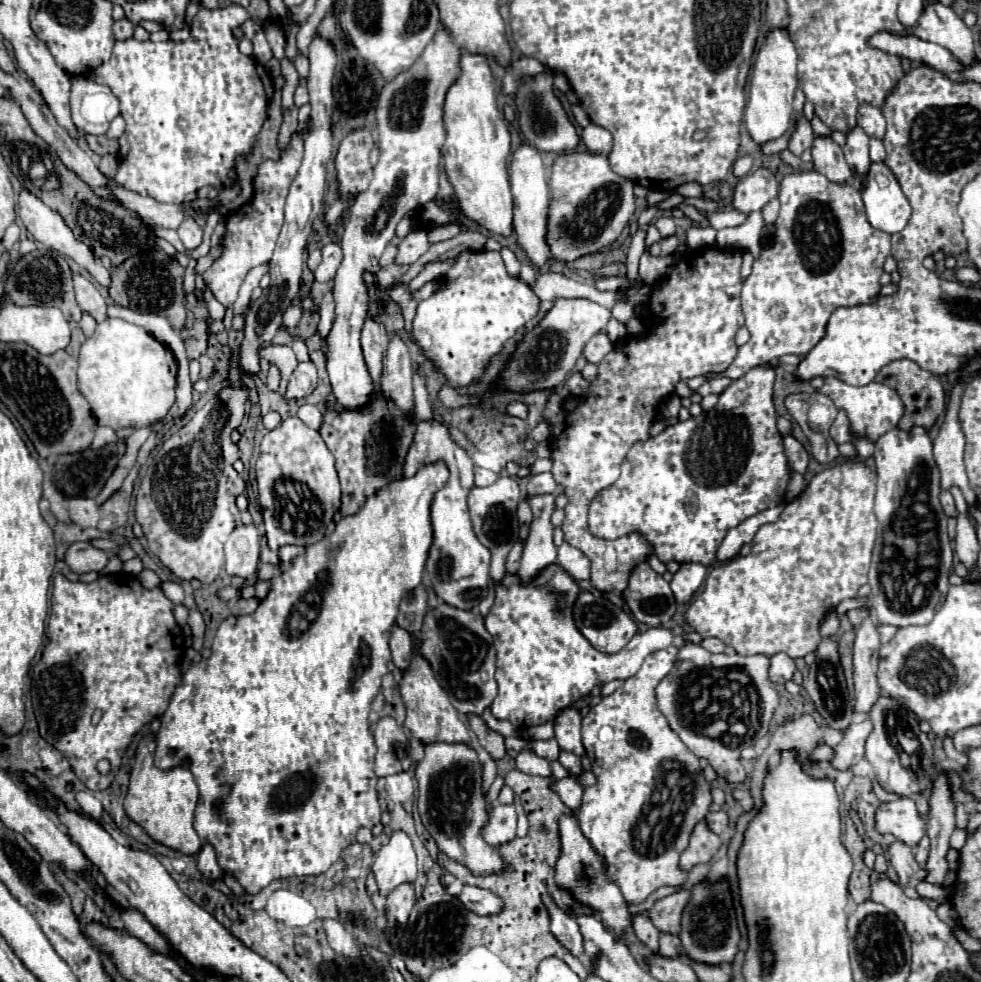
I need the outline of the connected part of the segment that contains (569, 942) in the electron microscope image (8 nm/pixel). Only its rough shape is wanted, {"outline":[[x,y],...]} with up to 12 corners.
{"outline":[[550,894],[542,902],[550,932],[568,952],[582,956],[580,928]]}

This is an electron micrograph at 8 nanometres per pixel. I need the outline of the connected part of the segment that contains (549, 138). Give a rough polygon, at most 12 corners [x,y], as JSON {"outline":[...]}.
{"outline":[[552,74],[524,76],[516,94],[518,126],[540,152],[580,142]]}

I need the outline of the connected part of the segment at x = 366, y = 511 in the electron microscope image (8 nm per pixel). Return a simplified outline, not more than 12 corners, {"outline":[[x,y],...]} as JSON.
{"outline":[[442,460],[218,626],[160,718],[258,894],[380,822],[368,712]]}

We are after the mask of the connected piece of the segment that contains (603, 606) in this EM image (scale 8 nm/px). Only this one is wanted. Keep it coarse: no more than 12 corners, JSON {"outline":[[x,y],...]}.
{"outline":[[580,592],[572,618],[600,652],[614,654],[636,632],[610,600]]}

